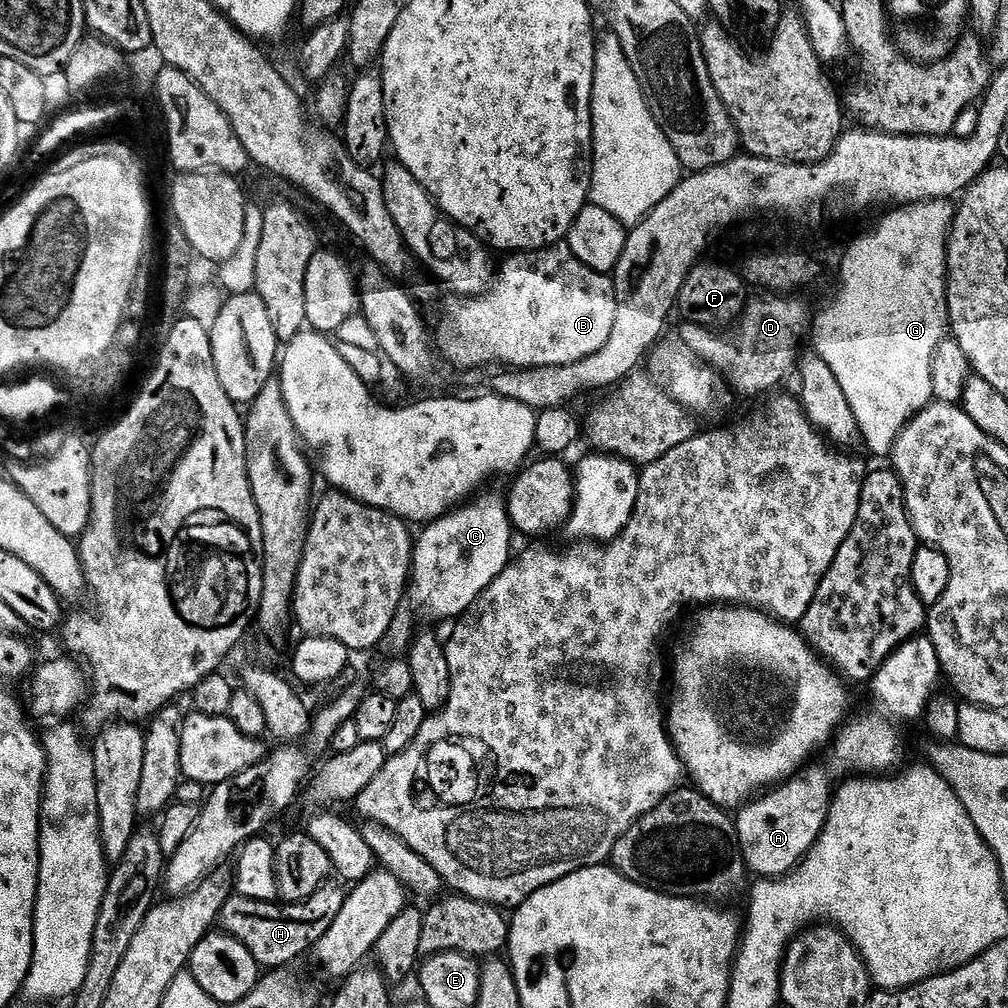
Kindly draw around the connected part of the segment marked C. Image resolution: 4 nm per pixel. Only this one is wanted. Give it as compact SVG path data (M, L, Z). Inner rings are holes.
M477 495L474 502L465 503L455 512L423 525L421 532L424 533L415 537L406 606L393 618L382 643L383 650L393 657L403 657L413 644L412 612L421 612L428 620L451 621L463 617L509 564L514 529L508 518L505 497L484 495Z

